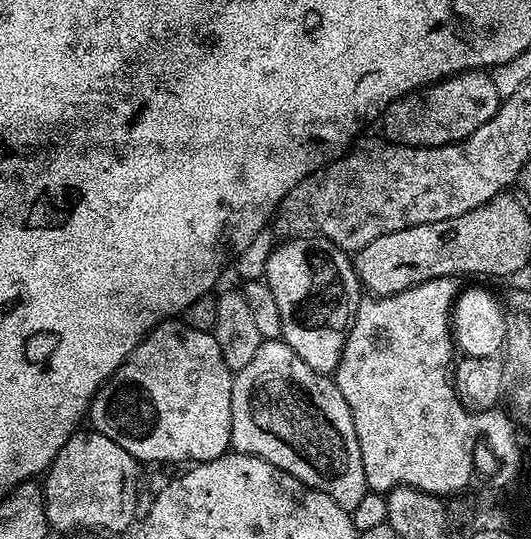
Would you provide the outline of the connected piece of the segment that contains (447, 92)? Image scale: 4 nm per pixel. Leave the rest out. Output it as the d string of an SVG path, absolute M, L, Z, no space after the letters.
M469 70L458 72L447 80L437 80L434 86L428 86L423 89L424 104L415 104L412 98L401 98L394 100L389 108L384 109L382 113L382 125L384 124L383 135L391 140L393 144L419 145L421 141L426 142L429 148L440 148L444 144L457 144L459 140L465 140L482 122L494 118L494 114L500 108L500 100L496 94L496 87L492 81L491 75L481 75L479 71Z

